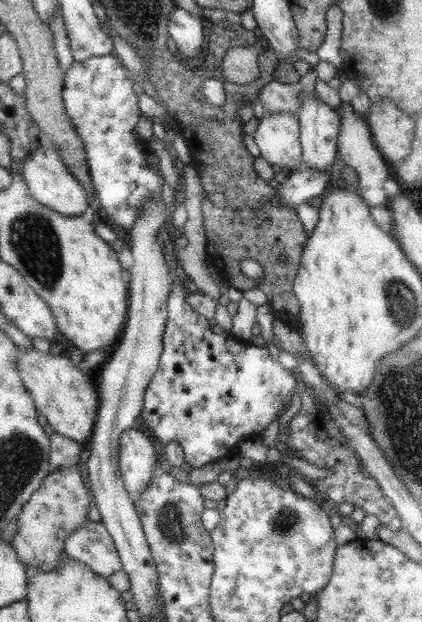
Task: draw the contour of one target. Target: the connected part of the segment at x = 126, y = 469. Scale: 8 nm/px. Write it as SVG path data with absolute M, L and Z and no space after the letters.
M139 427L121 435L120 468L127 490L135 497L150 485L156 469L158 454L153 440Z

